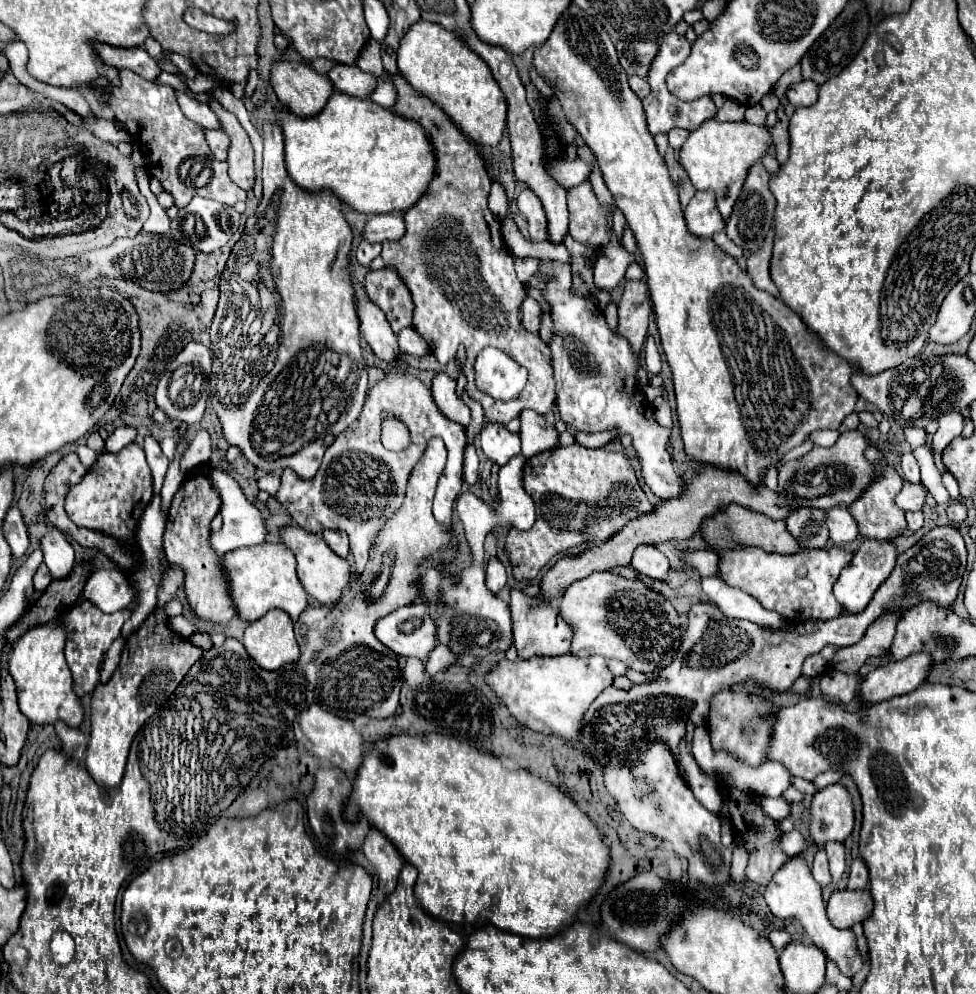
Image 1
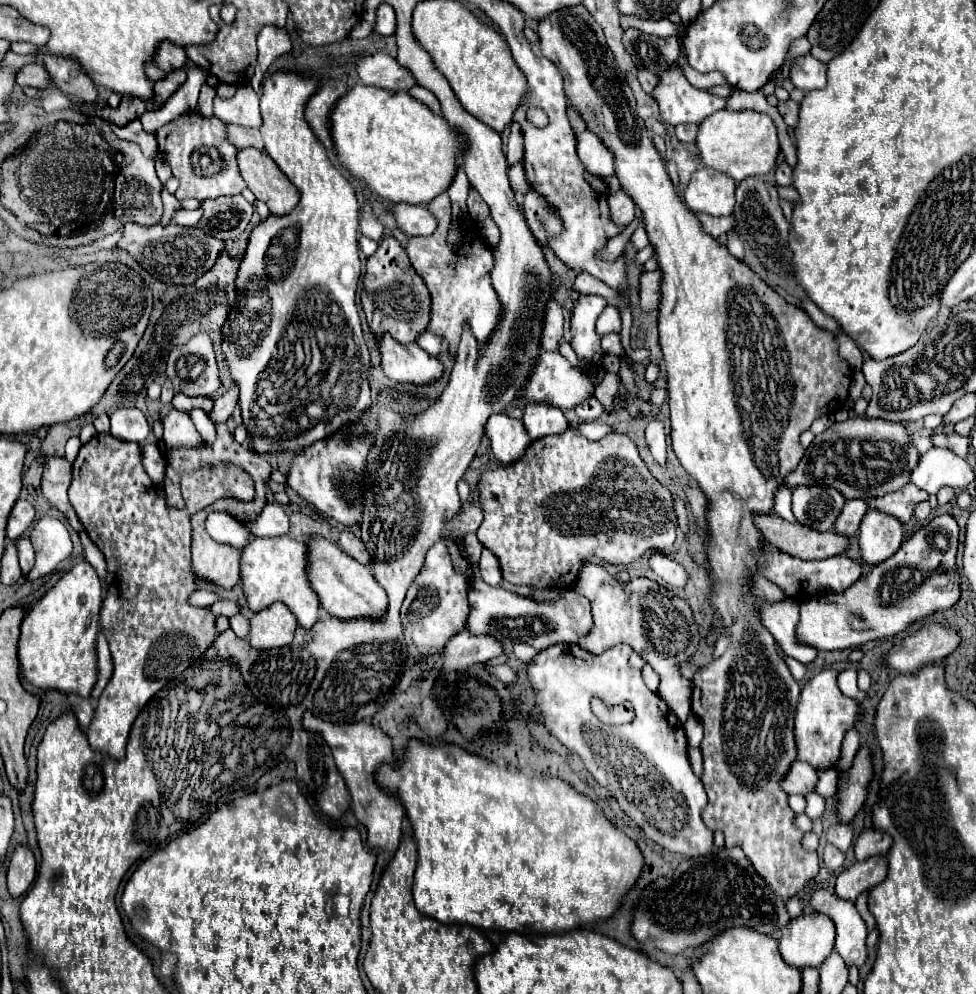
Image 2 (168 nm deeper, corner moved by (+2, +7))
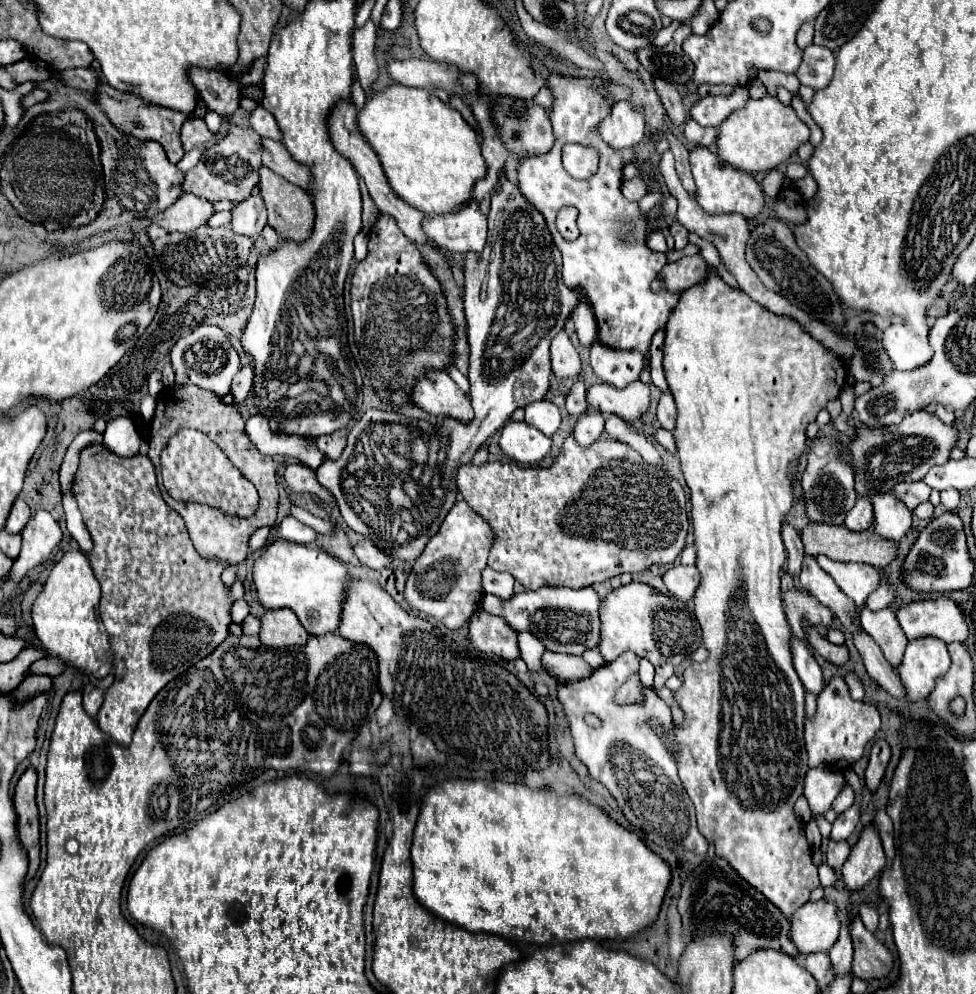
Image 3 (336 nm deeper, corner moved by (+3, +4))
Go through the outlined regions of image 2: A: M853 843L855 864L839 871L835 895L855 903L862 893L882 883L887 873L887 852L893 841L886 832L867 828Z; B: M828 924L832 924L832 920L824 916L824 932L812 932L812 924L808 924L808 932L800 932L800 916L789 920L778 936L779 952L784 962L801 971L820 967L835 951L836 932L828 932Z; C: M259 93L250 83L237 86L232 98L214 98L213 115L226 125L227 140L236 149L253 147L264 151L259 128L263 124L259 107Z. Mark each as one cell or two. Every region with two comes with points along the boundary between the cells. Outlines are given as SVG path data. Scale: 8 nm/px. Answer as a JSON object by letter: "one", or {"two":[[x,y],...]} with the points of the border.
{"A":{"two":[[884,857],[882,855],[875,855],[855,862]]},"B":"one","C":{"two":[[226,125],[233,123],[258,129]]}}

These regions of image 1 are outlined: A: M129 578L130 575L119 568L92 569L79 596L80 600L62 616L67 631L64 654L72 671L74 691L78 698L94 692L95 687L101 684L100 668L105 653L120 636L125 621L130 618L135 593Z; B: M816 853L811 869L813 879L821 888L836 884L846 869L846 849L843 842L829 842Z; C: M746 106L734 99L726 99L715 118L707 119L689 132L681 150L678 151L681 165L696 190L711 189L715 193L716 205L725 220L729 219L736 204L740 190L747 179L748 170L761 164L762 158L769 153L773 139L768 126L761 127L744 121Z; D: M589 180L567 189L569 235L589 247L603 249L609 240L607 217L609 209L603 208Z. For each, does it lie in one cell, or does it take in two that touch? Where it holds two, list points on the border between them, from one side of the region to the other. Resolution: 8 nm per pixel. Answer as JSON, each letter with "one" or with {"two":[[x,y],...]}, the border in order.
{"A":{"two":[[80,599],[91,602],[106,613],[122,608],[130,608]]},"B":{"two":[[823,847],[827,856],[831,882]]},"C":{"two":[[714,119],[729,121],[743,121]]},"D":"one"}

